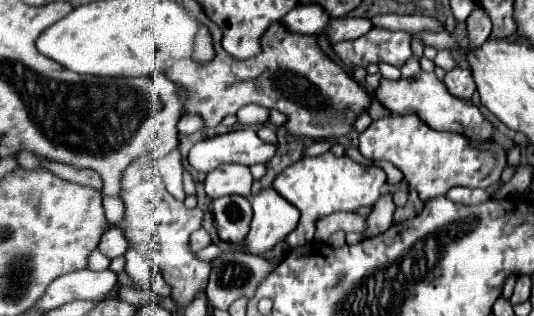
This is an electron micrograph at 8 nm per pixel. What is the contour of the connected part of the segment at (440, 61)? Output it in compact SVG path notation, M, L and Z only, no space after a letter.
M446 50L438 51L437 56L433 60L435 66L443 68L445 71L450 71L456 67L456 62L451 53Z

